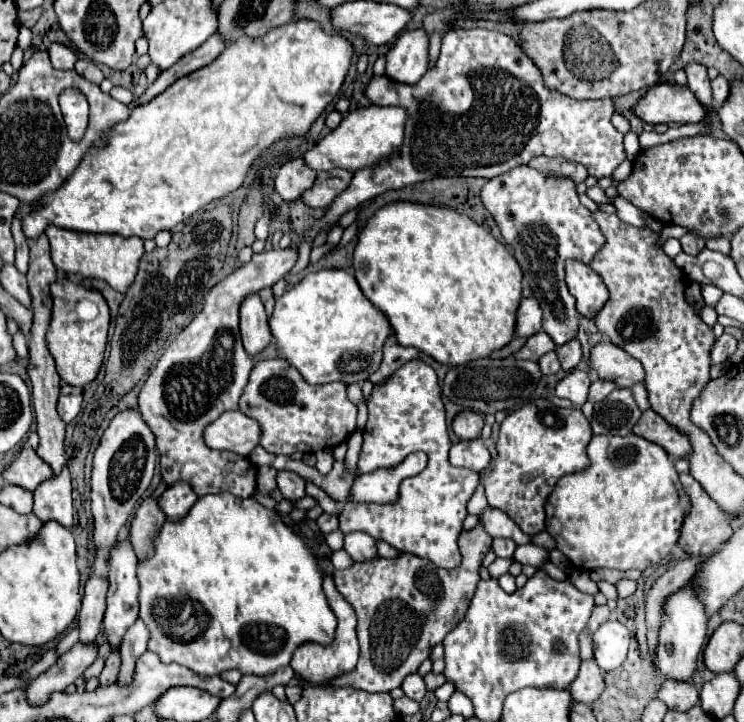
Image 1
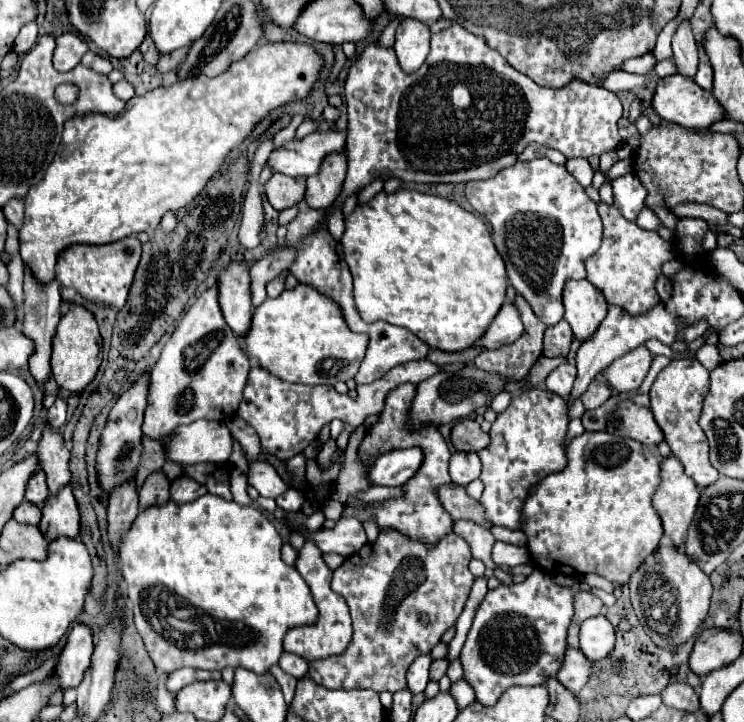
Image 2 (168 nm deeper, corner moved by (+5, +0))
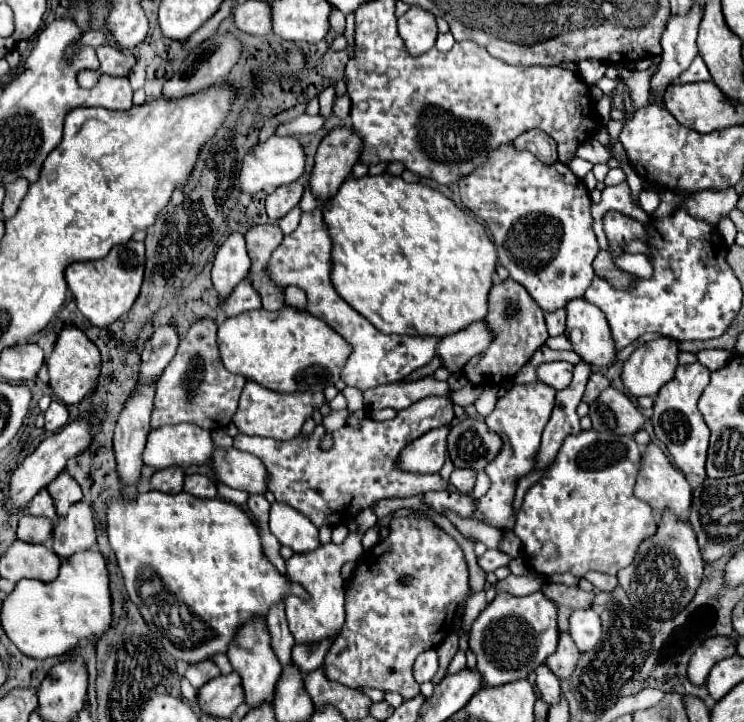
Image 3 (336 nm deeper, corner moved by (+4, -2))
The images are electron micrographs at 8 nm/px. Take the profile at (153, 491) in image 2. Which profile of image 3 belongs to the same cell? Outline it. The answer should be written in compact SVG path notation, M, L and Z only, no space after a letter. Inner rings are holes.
M183 467L159 469L151 477L151 489L163 491L163 493L179 493L179 491L183 491L183 479L185 479Z

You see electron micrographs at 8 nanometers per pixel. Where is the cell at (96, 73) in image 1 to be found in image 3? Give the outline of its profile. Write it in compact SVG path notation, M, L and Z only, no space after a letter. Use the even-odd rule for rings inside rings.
M113 45L97 47L97 57L99 57L99 71L113 77L129 77L133 73L133 65L137 63L137 59L129 51Z

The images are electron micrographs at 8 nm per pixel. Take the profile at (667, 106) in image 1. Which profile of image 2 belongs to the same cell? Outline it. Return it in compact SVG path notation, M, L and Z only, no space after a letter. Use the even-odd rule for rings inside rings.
M680 73L672 75L672 77L664 77L658 81L656 93L652 97L652 109L656 111L656 115L662 121L668 123L676 123L688 129L702 129L702 127L710 127L710 123L724 119L724 111L718 105L718 101L712 97L710 91L700 89L692 79L682 77Z

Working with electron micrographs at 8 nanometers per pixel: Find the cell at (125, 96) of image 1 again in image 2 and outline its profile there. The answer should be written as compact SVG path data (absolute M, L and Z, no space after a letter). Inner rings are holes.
M118 81L118 83L114 83L114 93L116 93L116 97L118 99L122 99L122 101L128 101L128 99L132 99L134 97L134 87L128 83L128 81Z

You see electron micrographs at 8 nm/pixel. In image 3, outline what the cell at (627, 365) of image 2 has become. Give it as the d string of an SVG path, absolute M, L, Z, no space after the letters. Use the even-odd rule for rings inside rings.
M657 337L633 351L623 365L623 383L635 395L657 395L657 391L673 379L677 369L677 341Z

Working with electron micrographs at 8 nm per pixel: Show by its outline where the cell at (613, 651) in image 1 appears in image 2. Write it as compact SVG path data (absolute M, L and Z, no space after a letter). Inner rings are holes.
M604 615L586 619L580 625L580 651L590 661L600 661L608 657L608 653L612 653L614 643L616 643L616 631Z

